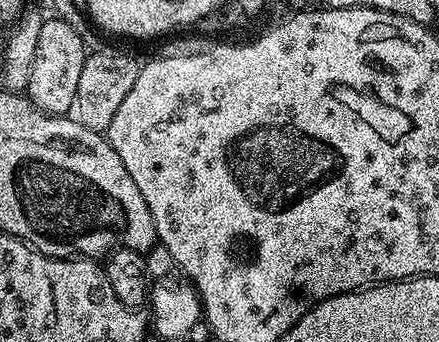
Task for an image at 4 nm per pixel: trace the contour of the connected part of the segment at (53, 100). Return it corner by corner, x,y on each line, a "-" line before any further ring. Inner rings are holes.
47,16
36,38
36,59
32,59
32,75
28,75
24,93
36,109
47,115
66,115
74,108
80,71
86,62
88,46
82,42
78,29
62,17

